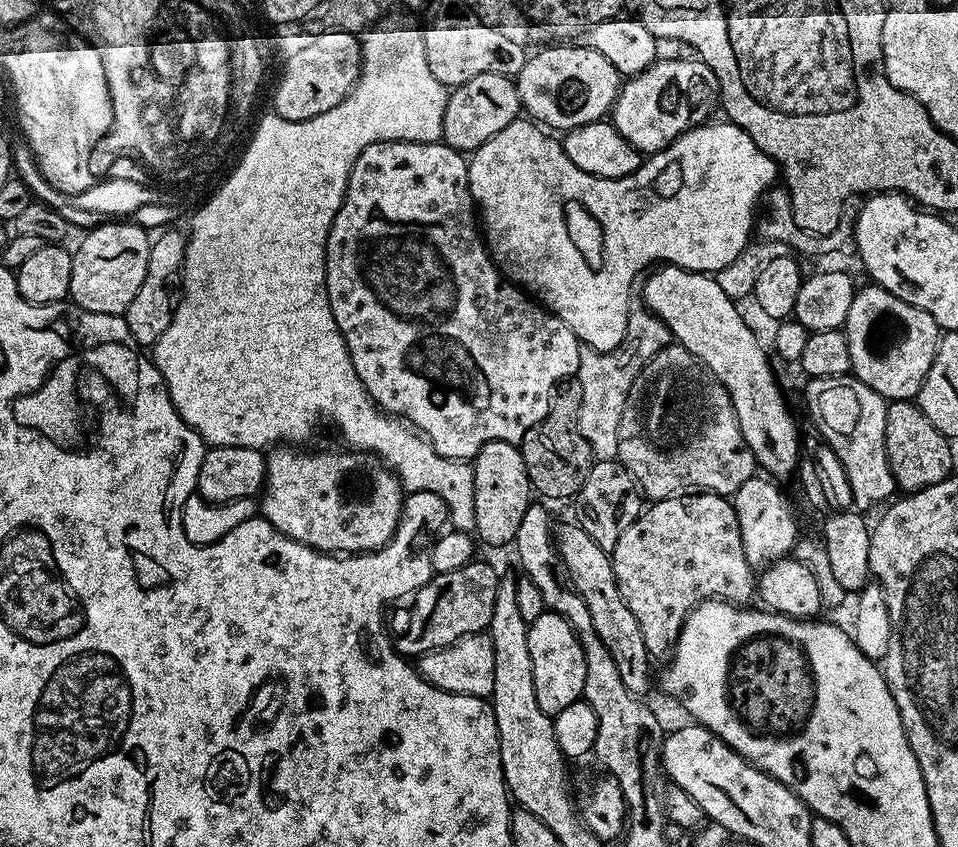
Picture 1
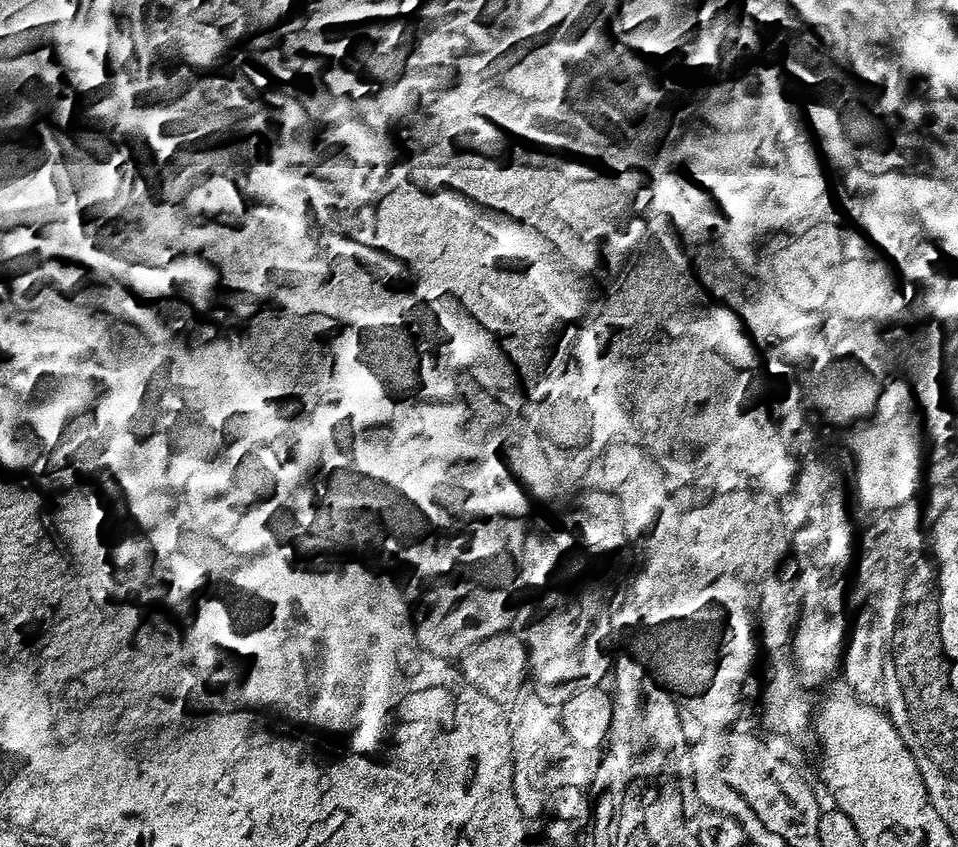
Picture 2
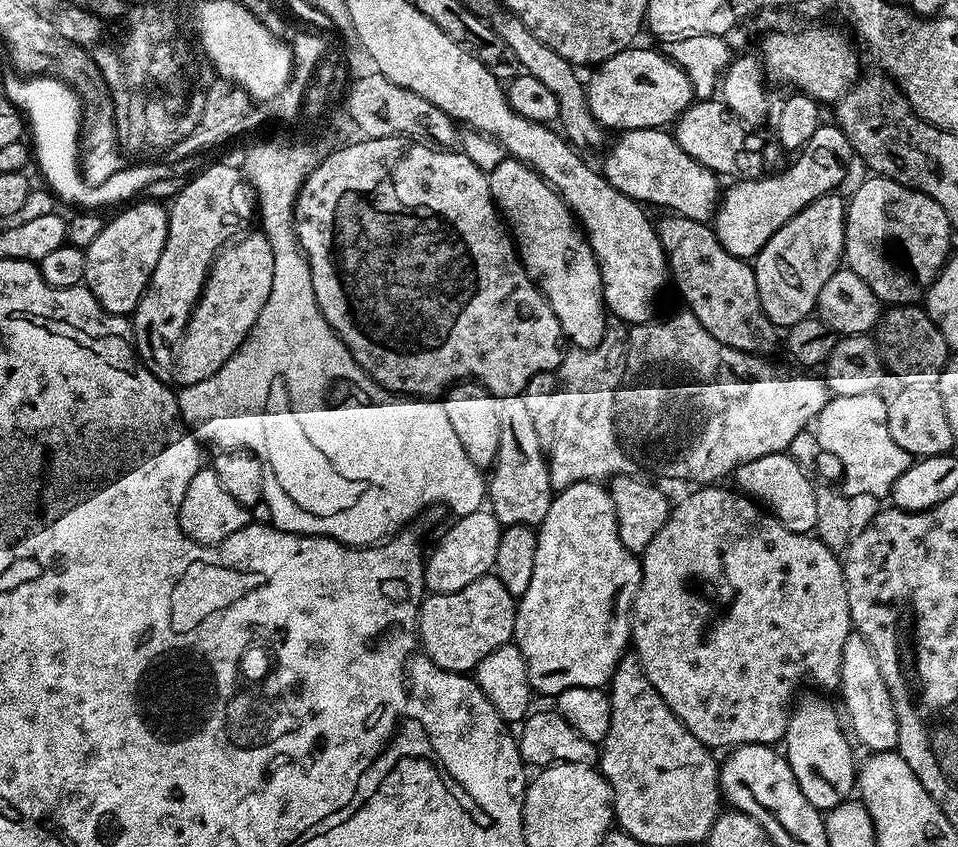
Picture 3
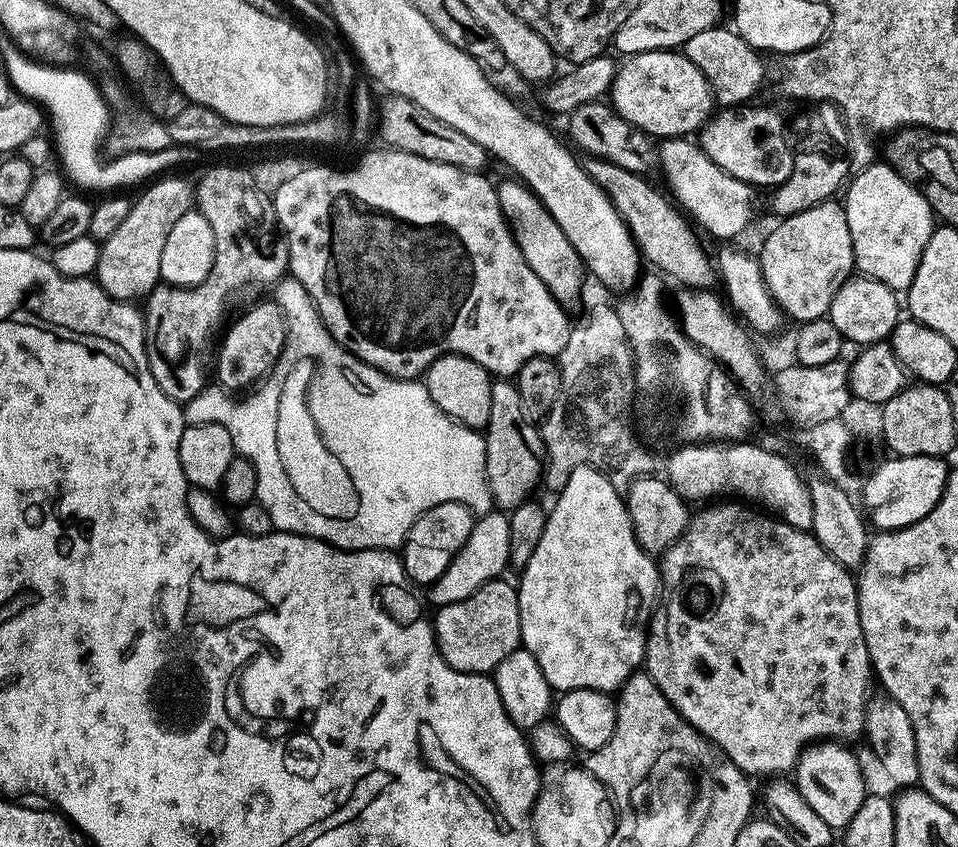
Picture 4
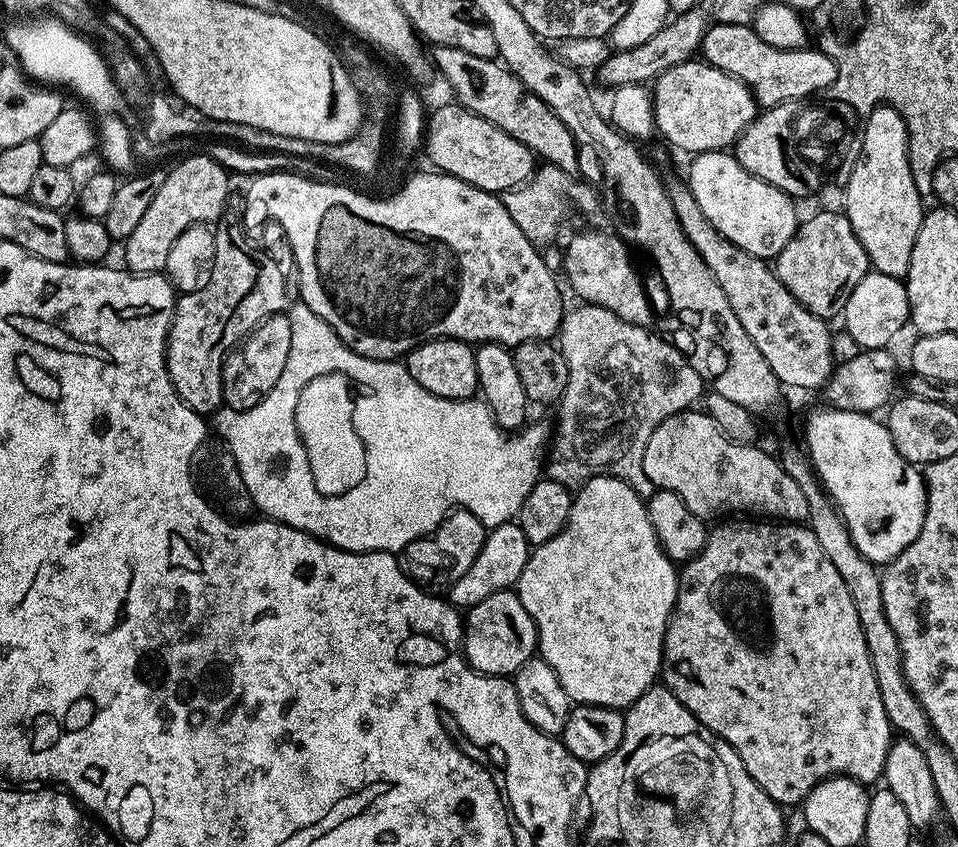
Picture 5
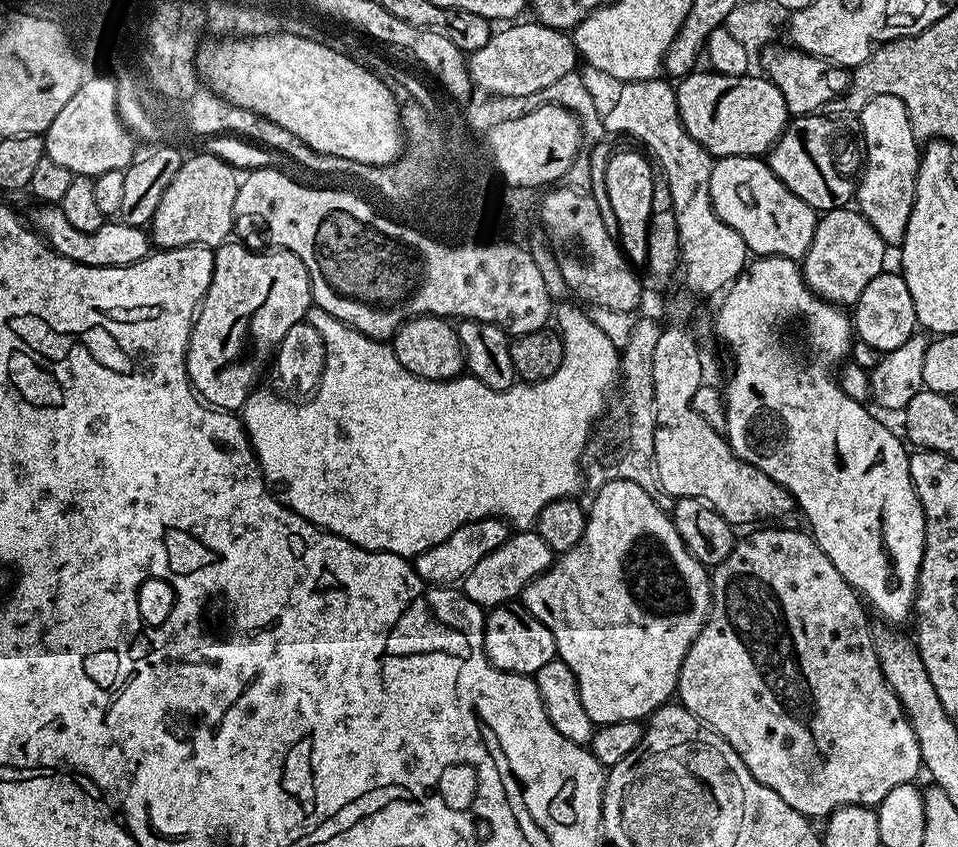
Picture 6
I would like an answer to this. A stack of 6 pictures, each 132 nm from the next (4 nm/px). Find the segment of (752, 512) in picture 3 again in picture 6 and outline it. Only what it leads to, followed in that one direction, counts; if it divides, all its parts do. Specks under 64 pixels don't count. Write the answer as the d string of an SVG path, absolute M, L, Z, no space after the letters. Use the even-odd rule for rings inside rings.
M760 526L749 531L752 532L749 536L741 535L730 554L711 573L712 613L708 616L708 622L702 626L698 638L694 638L682 662L682 670L676 683L679 703L689 708L703 724L716 731L736 751L738 758L742 758L750 774L754 774L754 778L762 782L762 786L774 790L774 794L778 794L782 802L794 806L794 810L798 810L803 816L827 818L834 810L851 804L879 806L882 798L886 798L886 794L890 794L894 786L911 784L917 779L916 775L921 775L918 739L914 738L914 730L894 690L882 674L882 666L878 662L878 654L872 641L872 624L868 620L865 601L855 588L848 585L846 578L838 574L834 562L826 558L826 554L807 531L778 527L782 526Z

